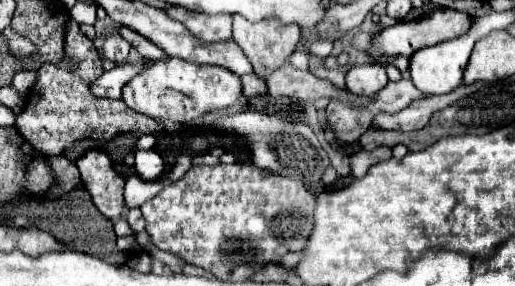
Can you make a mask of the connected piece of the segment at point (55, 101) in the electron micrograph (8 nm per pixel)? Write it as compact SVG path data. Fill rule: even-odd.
M70 20L66 30L66 60L74 62L74 68L68 68L68 62L60 64L44 64L38 70L38 82L32 86L28 94L28 102L24 112L16 118L18 132L40 152L48 156L62 154L64 148L74 144L76 140L90 138L96 142L112 140L116 134L126 132L140 132L140 134L154 134L164 128L162 122L152 120L144 114L128 110L122 100L98 98L90 92L90 82L102 74L102 58L94 48L92 40L78 30L78 22Z

